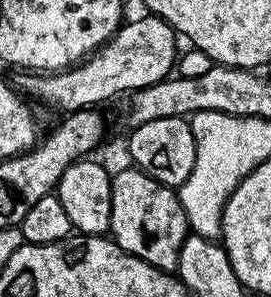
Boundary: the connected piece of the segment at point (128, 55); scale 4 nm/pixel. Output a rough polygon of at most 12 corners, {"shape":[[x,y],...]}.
{"shape":[[164,18],[120,25],[66,70],[18,89],[63,112],[149,88],[177,66]]}

